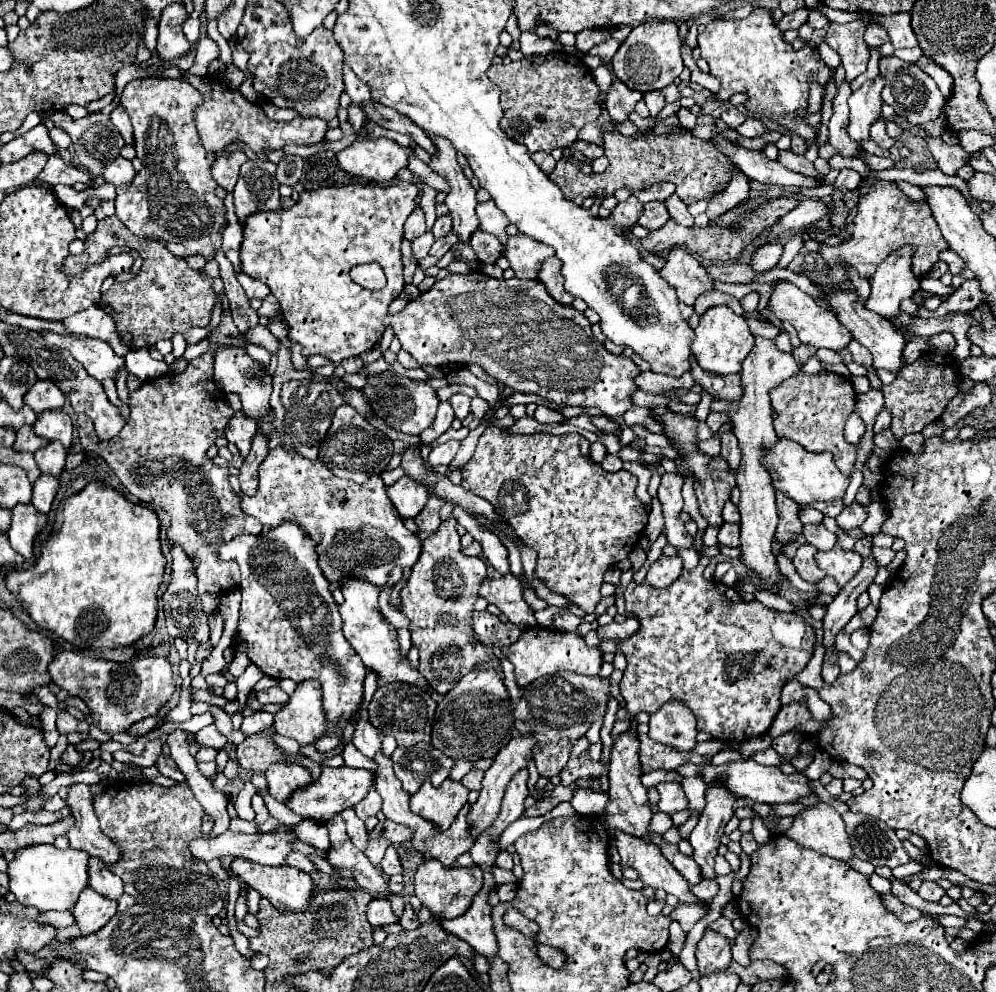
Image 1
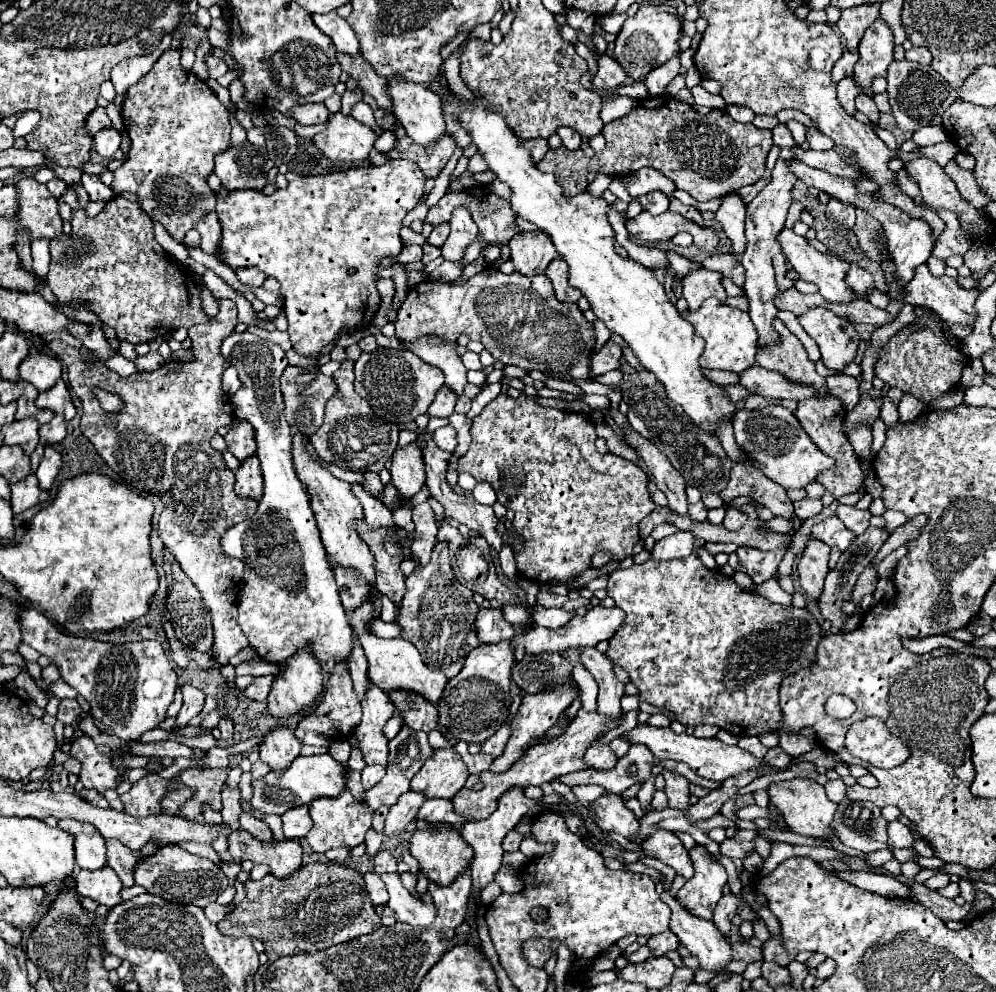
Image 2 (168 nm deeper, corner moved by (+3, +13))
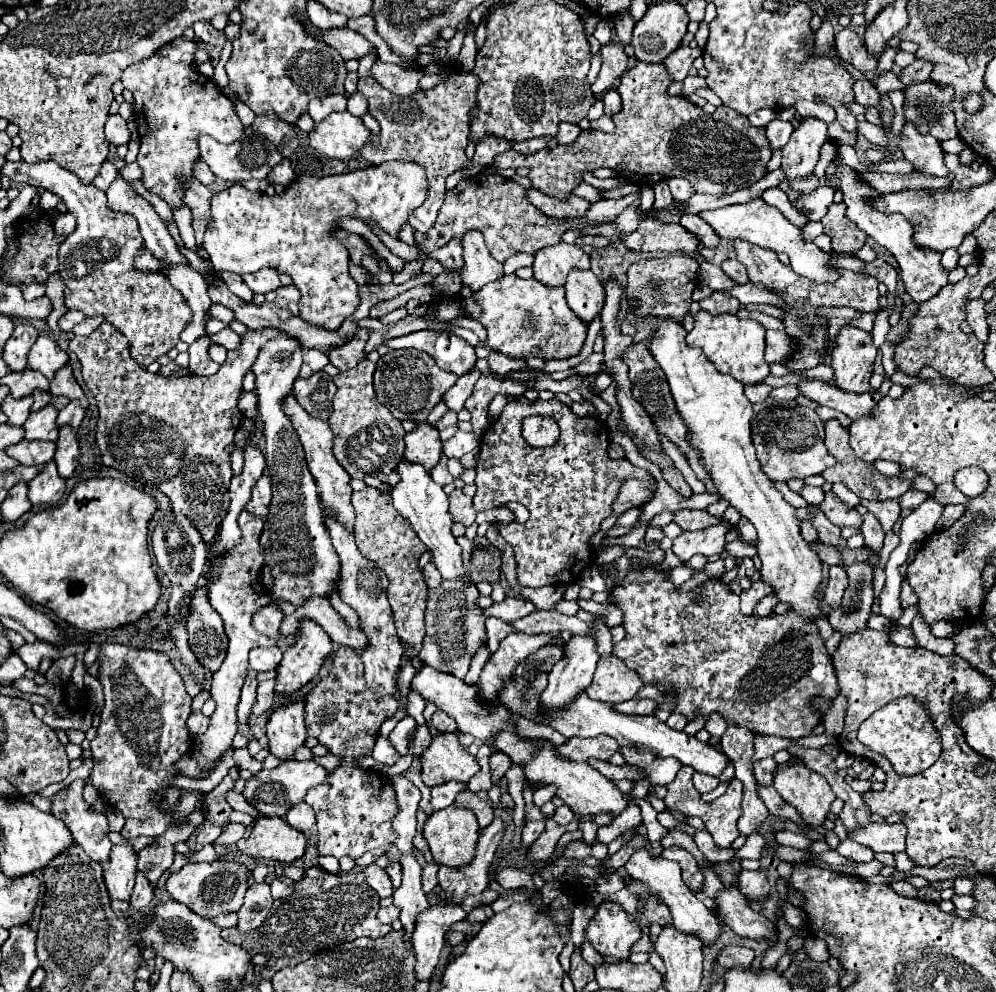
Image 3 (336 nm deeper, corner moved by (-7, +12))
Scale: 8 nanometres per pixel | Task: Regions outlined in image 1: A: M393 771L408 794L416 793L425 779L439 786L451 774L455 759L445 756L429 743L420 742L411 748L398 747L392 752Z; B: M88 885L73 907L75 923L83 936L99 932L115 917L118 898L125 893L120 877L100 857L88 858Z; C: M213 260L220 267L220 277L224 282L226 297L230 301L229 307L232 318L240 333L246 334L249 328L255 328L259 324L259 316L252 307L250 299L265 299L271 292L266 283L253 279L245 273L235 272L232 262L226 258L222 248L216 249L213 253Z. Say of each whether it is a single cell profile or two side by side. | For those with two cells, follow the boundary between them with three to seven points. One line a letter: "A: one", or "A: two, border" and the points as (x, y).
A: one
B: two, border (88, 886), (103, 896), (117, 900)
C: two, border (237, 273), (237, 280), (248, 300)

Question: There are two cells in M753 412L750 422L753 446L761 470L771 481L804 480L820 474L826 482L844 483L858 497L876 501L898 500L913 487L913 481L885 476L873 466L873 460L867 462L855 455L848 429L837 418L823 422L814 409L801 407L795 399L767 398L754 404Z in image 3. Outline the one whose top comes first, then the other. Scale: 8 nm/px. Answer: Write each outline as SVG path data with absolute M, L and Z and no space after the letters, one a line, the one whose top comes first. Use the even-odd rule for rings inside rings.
M767 398L764 402L754 404L753 412L750 422L753 446L761 470L771 481L804 480L809 475L819 475L835 465L835 458L829 454L824 442L825 422L814 409L801 407L795 399Z
M831 418L825 422L825 434L825 446L836 461L835 465L820 473L826 482L844 483L858 497L868 500L876 499L876 501L898 500L913 487L913 481L899 479L899 476L885 476L873 466L873 460L867 462L855 455L850 444L848 429L843 427L837 418Z

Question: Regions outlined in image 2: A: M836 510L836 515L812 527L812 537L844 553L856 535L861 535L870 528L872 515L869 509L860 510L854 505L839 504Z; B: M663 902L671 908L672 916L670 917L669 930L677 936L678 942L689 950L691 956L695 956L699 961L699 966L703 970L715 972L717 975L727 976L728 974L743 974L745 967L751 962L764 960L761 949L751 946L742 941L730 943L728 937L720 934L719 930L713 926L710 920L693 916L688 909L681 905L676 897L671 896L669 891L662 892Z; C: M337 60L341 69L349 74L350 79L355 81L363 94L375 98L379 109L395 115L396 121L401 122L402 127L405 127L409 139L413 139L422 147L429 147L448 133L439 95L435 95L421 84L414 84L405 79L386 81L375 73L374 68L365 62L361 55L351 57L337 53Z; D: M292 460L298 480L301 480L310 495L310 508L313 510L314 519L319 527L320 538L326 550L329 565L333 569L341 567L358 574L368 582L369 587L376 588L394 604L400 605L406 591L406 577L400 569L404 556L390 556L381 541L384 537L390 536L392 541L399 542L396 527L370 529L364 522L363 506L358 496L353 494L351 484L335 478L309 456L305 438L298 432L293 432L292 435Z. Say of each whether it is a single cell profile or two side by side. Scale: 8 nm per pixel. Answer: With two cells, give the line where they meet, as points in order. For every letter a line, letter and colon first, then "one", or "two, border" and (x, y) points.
A: two, border (835, 515), (845, 525), (855, 535)
B: two, border (730, 943), (732, 957), (726, 966), (729, 973)
C: two, border (388, 81), (387, 90), (392, 103), (392, 112)
D: two, border (363, 521), (360, 520), (356, 527), (361, 539), (373, 556), (375, 571), (374, 587)

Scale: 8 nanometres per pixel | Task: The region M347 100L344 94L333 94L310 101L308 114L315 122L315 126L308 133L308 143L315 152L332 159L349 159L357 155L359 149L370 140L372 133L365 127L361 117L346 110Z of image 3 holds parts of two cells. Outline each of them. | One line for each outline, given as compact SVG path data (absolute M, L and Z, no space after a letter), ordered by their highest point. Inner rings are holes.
M333 94L315 98L308 105L308 114L315 123L320 123L331 113L345 111L347 100L344 94Z
M347 110L331 113L308 133L309 146L332 159L349 159L358 154L372 134L361 120Z

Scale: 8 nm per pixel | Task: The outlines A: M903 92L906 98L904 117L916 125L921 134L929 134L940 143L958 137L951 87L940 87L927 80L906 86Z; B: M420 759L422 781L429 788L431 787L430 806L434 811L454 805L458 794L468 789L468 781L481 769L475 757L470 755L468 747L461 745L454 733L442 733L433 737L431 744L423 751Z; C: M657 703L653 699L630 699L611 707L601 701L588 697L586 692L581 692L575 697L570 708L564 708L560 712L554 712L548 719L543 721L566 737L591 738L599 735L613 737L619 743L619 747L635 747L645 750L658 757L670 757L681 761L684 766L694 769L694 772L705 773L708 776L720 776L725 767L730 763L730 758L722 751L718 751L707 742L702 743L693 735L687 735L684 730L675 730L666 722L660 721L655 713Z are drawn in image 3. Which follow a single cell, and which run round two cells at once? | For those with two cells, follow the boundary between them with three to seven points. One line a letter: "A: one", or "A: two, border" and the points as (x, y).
A: one
B: two, border (466, 783), (451, 779), (431, 788)
C: two, border (614, 707), (619, 712), (626, 714), (653, 714)

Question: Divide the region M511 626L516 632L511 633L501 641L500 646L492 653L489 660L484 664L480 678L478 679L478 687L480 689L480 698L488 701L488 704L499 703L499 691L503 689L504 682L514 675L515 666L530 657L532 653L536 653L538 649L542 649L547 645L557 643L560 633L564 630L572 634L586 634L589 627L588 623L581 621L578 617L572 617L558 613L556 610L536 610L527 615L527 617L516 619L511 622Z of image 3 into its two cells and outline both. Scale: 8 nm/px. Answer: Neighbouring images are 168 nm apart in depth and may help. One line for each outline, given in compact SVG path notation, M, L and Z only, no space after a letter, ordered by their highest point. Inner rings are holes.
M536 610L527 617L516 619L511 622L516 632L529 635L550 633L559 638L564 630L572 634L586 634L588 623L581 621L578 617L572 617L558 613L556 610Z
M513 632L501 641L500 646L492 653L484 664L478 687L480 698L488 704L499 703L499 691L504 682L514 675L515 666L547 645L557 643L558 637L550 633L529 635Z

